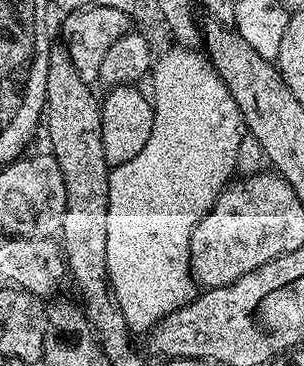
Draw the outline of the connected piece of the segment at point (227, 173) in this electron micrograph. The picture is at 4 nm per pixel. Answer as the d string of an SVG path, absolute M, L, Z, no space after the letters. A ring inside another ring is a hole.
M174 46L163 57L154 61L149 73L151 80L150 95L153 97L155 109L155 121L149 142L129 162L114 165L110 169L109 182L109 218L107 219L107 278L111 282L111 293L115 295L115 301L121 314L125 314L125 322L131 328L132 333L150 333L155 325L160 324L169 314L173 314L178 308L183 308L190 303L197 292L197 281L191 271L191 235L195 224L201 222L201 218L217 202L217 198L227 187L229 181L236 175L235 163L239 160L239 147L245 140L245 125L243 116L235 99L229 94L225 82L217 74L217 70L211 66L210 59L202 51L191 46ZM155 192L171 192L171 212L155 212Z

